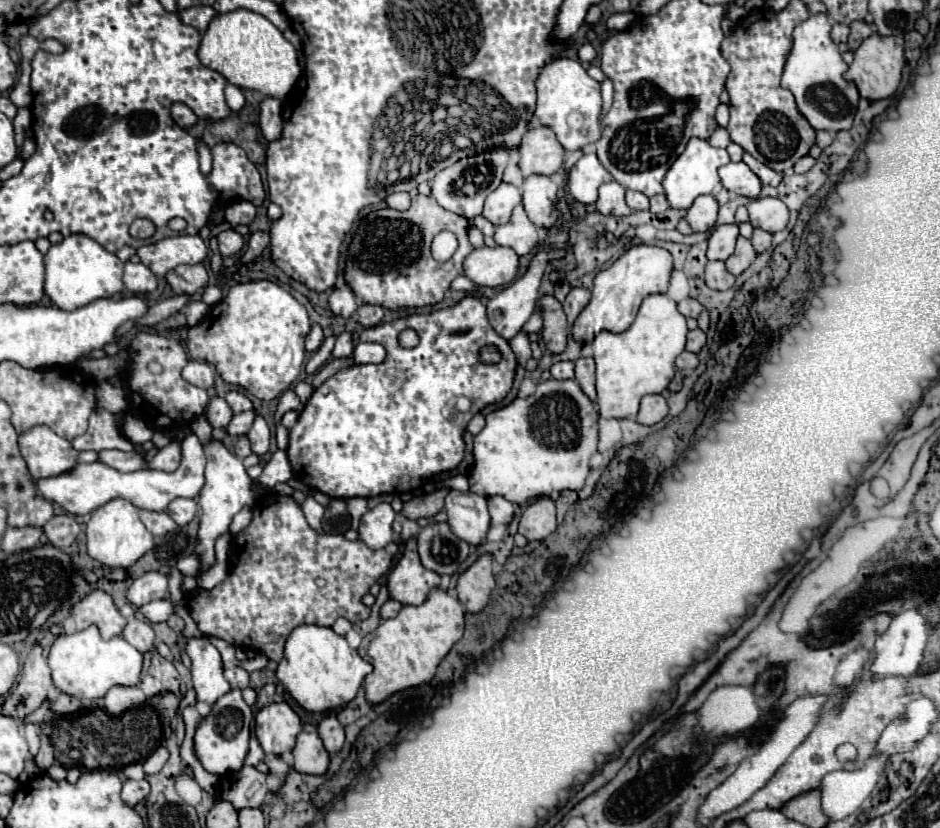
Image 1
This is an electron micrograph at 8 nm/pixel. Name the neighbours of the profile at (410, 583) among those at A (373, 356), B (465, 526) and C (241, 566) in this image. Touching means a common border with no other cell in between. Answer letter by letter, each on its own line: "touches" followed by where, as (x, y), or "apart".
A: apart
B: apart
C: touches (393, 562)

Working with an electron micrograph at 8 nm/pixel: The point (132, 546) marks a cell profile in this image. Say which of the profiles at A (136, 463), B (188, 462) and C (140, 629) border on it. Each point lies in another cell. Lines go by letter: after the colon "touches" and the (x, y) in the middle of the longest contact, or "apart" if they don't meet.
A: apart
B: touches (114, 499)
C: apart

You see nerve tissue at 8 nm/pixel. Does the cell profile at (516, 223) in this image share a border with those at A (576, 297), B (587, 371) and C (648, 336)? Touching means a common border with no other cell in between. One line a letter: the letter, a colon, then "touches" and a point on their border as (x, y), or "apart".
A: apart
B: apart
C: apart

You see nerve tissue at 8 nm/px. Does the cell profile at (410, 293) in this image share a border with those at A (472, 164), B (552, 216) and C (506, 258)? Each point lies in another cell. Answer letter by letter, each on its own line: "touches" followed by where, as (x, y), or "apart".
A: touches (448, 209)
B: apart
C: touches (464, 261)

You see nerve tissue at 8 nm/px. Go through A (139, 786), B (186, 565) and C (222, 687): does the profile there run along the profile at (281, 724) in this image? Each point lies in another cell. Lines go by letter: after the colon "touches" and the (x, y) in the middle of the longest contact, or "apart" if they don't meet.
A: apart
B: apart
C: apart

